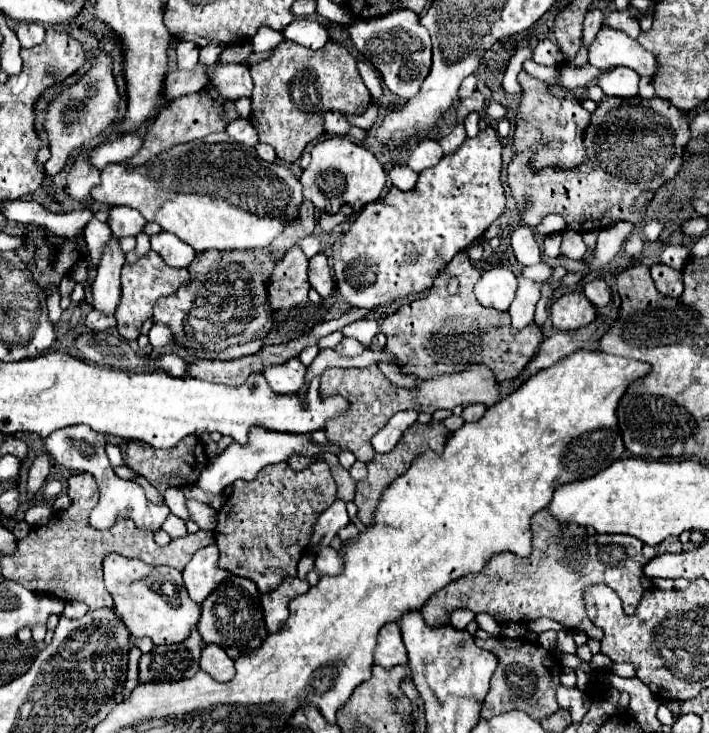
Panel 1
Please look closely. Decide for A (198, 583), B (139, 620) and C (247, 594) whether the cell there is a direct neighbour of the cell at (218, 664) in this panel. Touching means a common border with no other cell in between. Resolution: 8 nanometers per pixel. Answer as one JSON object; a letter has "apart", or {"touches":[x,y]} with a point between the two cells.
{"A":"apart","B":"apart","C":{"touches":[222,648]}}

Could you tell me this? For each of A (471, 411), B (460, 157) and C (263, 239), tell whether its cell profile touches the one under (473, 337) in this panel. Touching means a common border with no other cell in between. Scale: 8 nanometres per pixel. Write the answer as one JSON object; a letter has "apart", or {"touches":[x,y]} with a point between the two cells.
{"A":"apart","B":{"touches":[439,274]},"C":"apart"}

